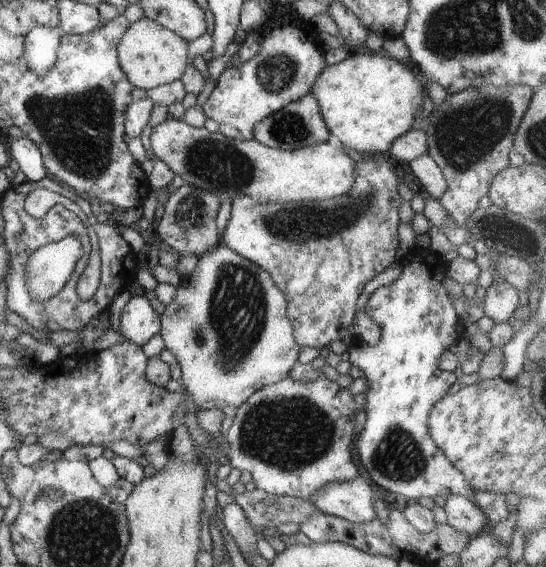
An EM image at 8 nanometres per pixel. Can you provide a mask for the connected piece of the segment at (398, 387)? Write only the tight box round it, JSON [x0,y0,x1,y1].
[348,246,475,502]

